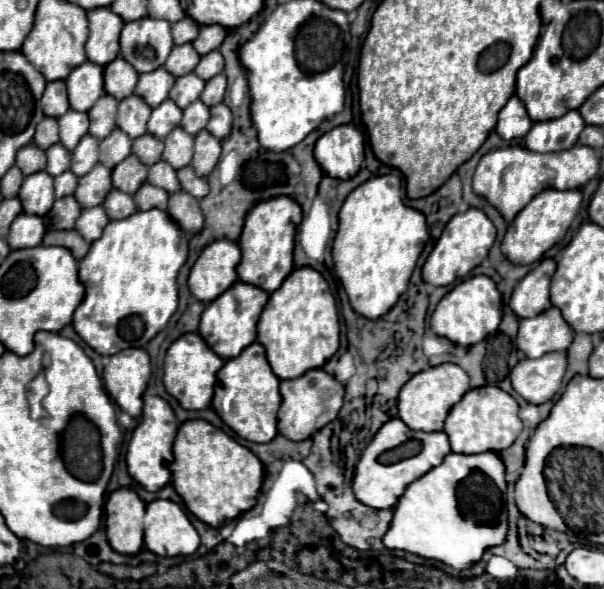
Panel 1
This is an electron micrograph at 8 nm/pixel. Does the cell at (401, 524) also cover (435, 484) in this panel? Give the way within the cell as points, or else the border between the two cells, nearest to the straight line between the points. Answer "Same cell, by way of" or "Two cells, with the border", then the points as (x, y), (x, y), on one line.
Same cell, by way of (432, 511)

